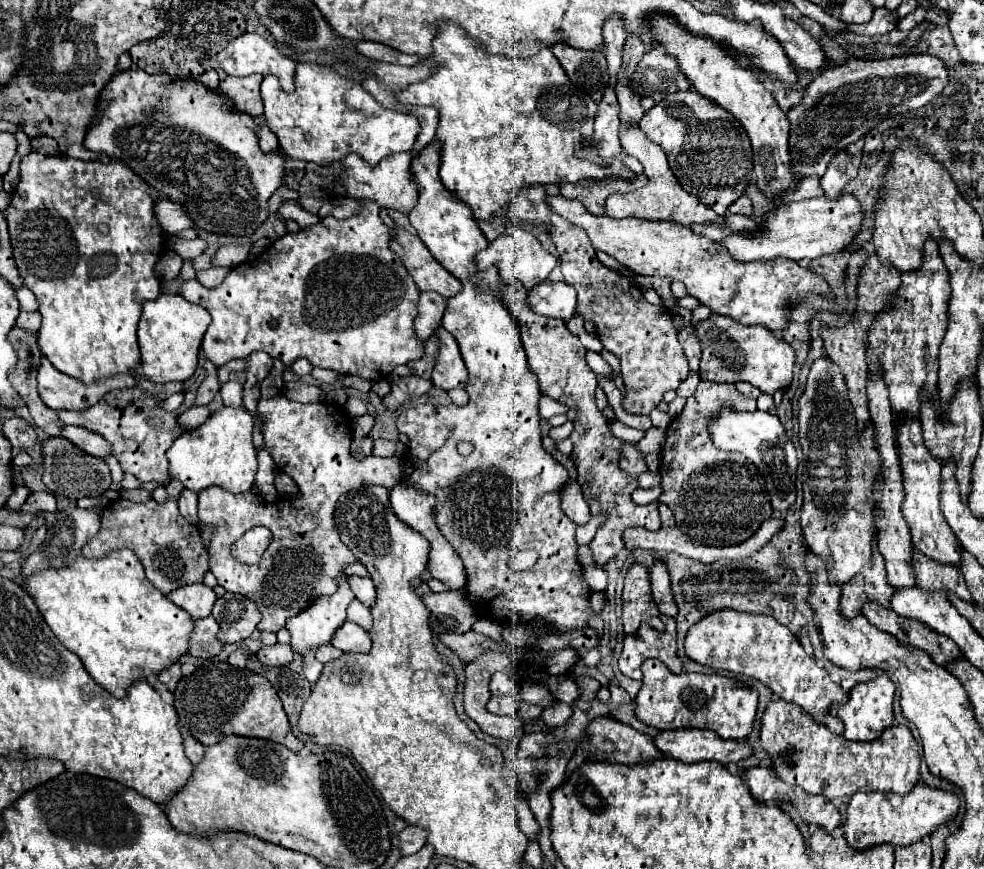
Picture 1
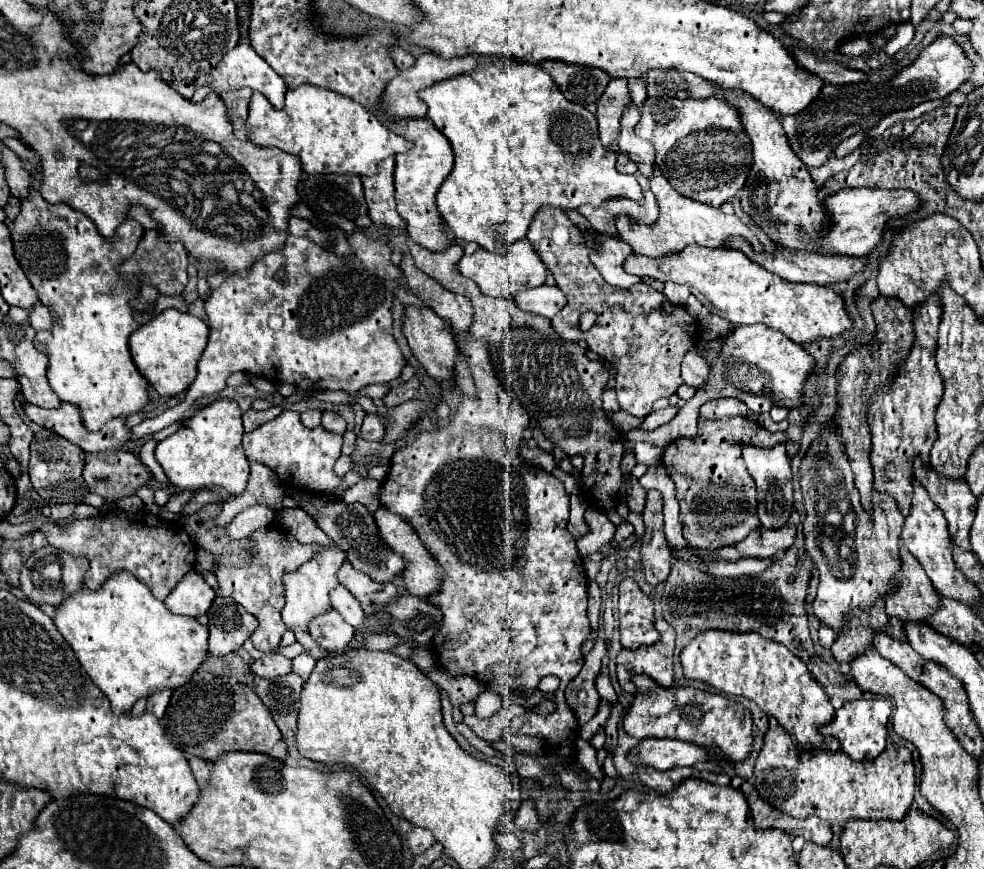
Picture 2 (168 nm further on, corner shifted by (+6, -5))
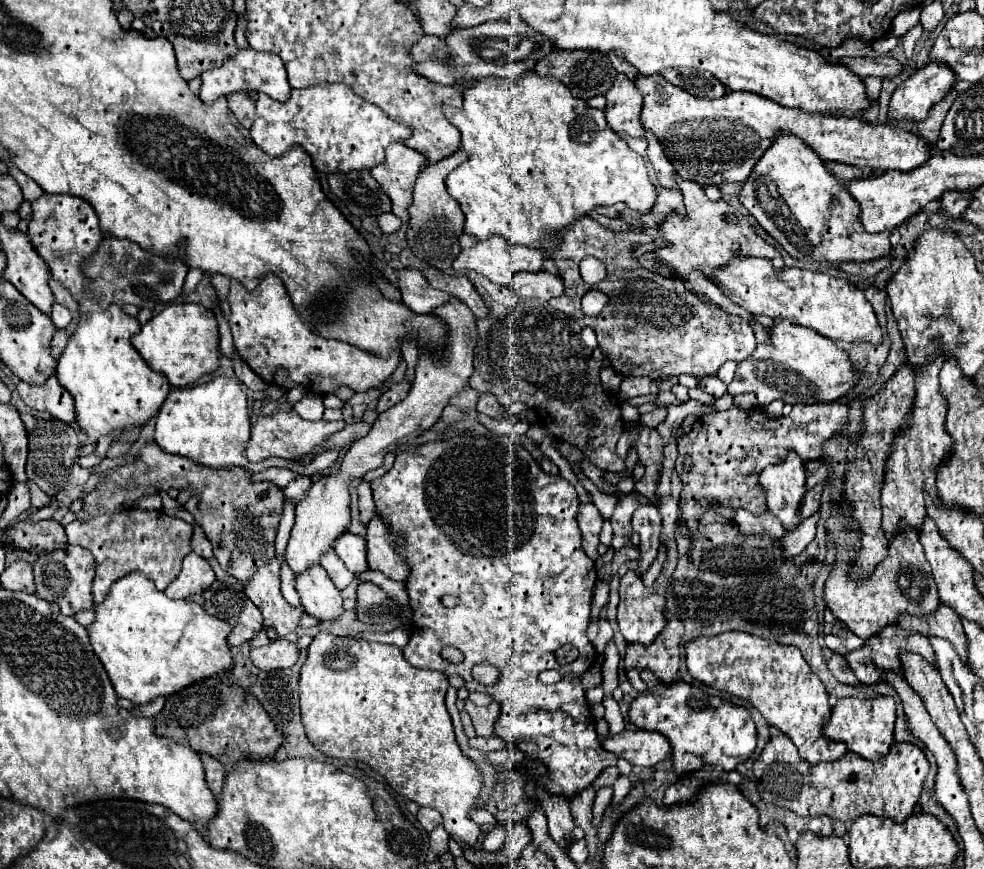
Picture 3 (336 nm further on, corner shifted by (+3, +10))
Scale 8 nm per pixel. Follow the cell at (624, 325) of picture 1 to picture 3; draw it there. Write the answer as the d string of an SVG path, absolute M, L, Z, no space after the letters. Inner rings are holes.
M582 216L568 232L564 232L564 244L556 256L550 256L564 280L566 292L562 298L552 298L550 304L558 308L572 310L574 318L582 326L590 326L598 336L598 346L602 354L610 360L612 368L622 376L648 376L652 380L690 374L694 378L716 376L718 368L734 360L736 364L750 358L756 350L756 338L750 324L744 324L740 316L730 316L718 308L704 304L696 298L692 290L684 286L680 278L664 278L654 274L638 264L632 258L636 242L654 242L654 236L644 232L612 232L600 226L590 216ZM584 256L602 258L608 270L608 278L596 286L590 286L582 280L578 264ZM570 290L570 292L568 292ZM588 290L600 290L608 294L608 304L598 316L586 316L578 310L580 298Z

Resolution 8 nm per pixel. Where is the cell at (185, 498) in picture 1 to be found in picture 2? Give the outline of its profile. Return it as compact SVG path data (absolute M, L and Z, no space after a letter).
M148 439L147 442L143 445L140 451L140 457L142 463L149 467L150 471L154 475L155 479L159 482L160 486L163 489L168 490L169 488L169 481L159 463L156 461L154 457L154 450L157 445L158 441L155 439Z

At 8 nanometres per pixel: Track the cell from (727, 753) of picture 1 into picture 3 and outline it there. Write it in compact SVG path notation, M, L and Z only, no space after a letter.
M624 730L620 734L608 736L602 748L622 756L632 766L654 766L670 756L670 744L658 732L646 730Z

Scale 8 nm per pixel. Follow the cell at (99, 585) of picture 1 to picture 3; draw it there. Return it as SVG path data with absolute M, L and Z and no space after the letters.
M128 574L122 580L114 582L106 600L96 606L94 612L96 620L92 626L88 626L90 644L104 664L118 698L126 698L136 706L148 704L158 696L176 694L198 680L206 680L232 670L230 646L226 642L232 626L216 616L206 614L198 604L186 600L170 600L164 592L156 592L154 584L142 574Z

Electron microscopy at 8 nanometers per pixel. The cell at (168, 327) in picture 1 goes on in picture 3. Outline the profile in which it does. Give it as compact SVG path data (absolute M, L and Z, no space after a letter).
M168 304L160 314L148 320L142 330L132 336L132 346L148 362L148 366L168 378L176 388L194 384L198 378L220 366L220 332L212 310L200 304Z

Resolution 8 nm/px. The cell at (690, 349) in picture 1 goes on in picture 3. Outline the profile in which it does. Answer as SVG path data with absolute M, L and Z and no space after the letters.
M706 376L706 378L700 378L700 384L698 384L704 392L708 392L708 394L712 394L712 396L716 396L716 398L720 398L720 396L724 396L726 394L726 384L720 380L720 378L716 378L716 376Z

